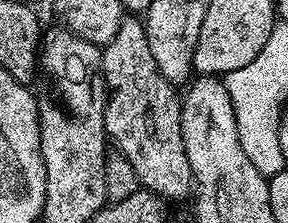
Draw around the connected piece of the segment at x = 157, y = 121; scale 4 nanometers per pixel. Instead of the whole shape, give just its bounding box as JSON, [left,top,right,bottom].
[101,16,194,200]

